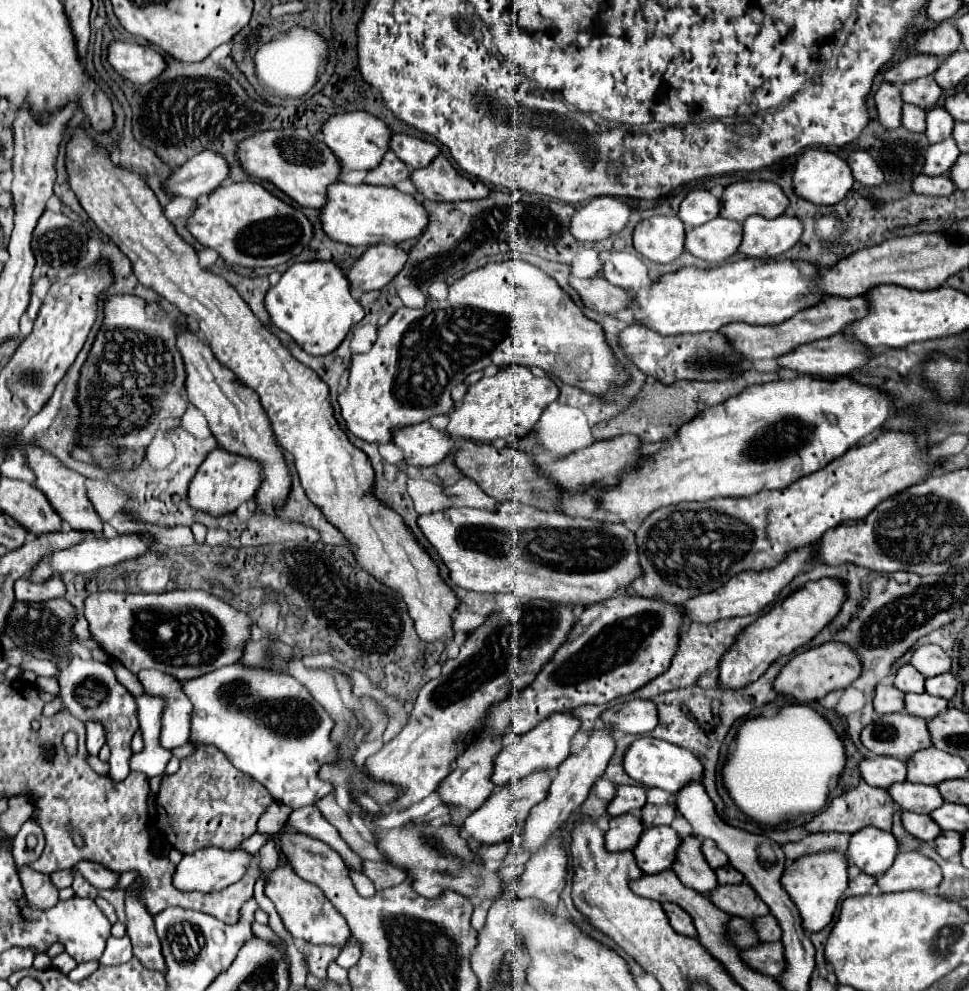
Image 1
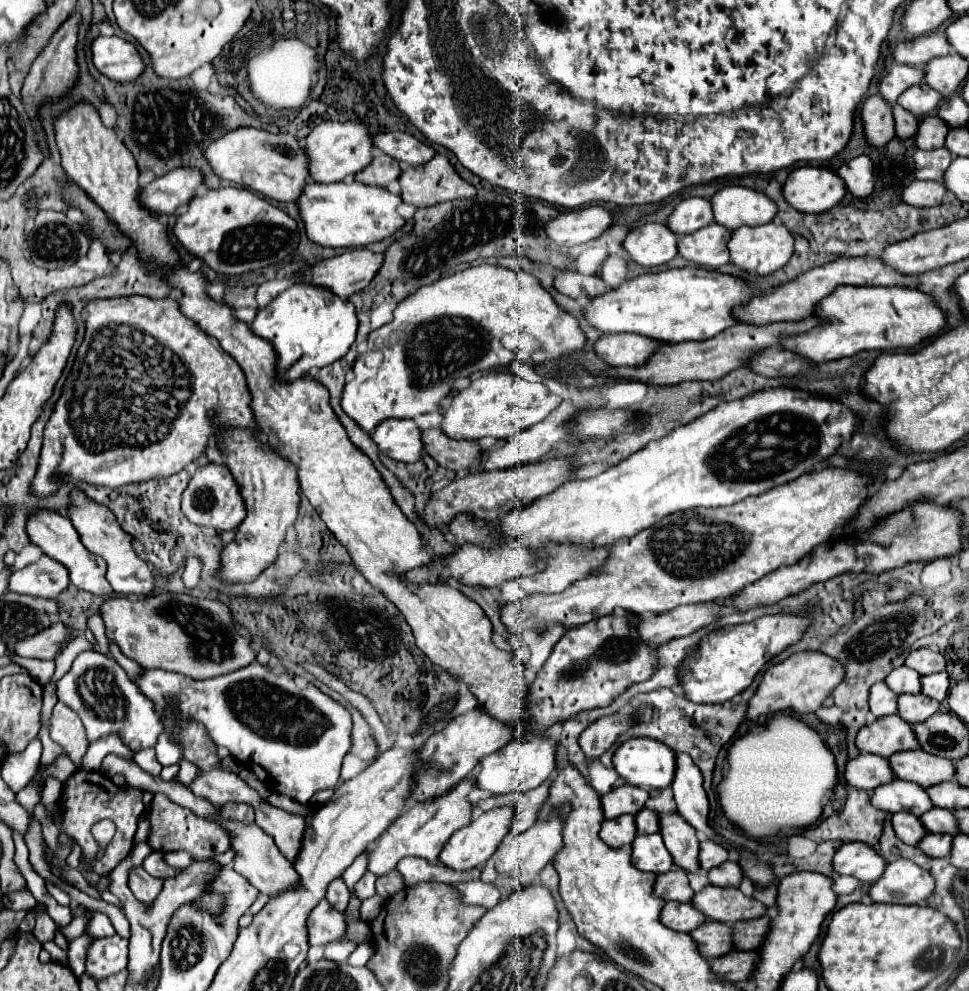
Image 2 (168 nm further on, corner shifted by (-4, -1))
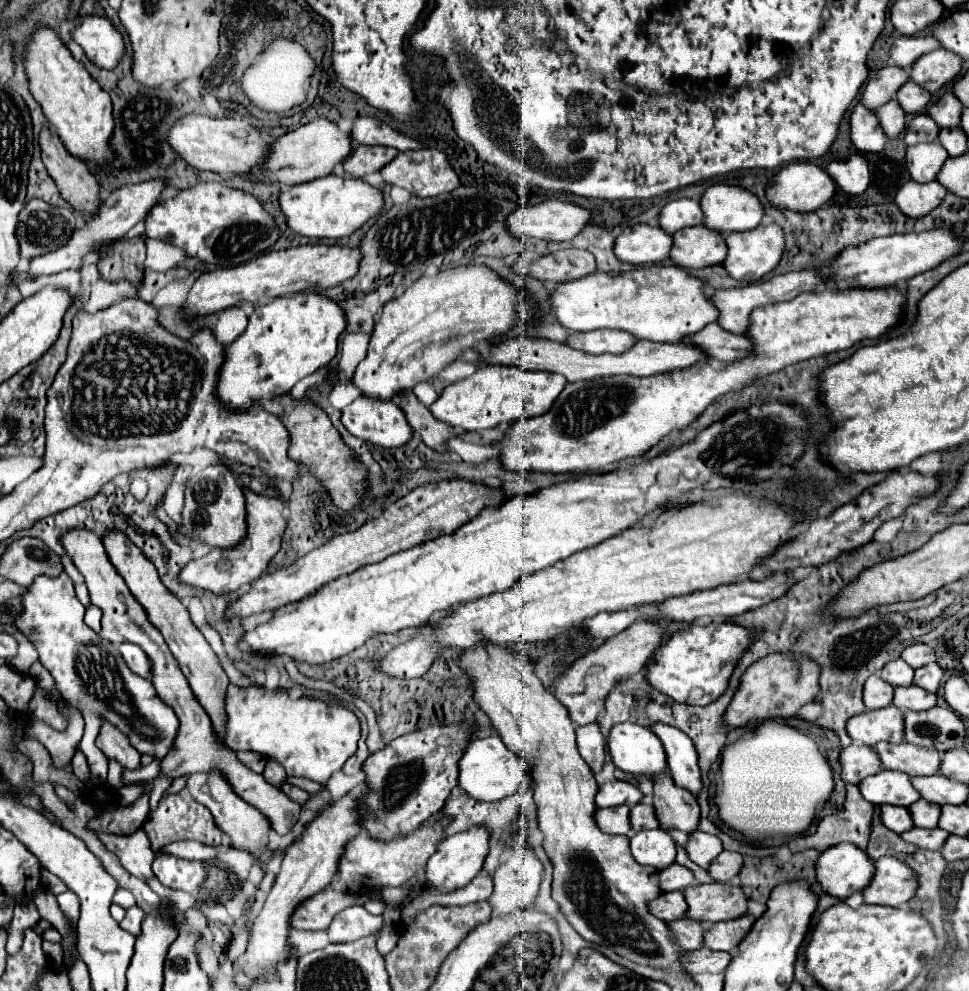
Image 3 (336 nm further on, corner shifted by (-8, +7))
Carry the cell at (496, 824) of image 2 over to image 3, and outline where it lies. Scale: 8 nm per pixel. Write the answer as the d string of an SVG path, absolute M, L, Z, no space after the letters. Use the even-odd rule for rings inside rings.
M471 826L469 830L461 834L443 838L437 844L437 852L427 862L427 868L425 868L427 886L449 892L449 890L465 886L471 878L475 878L483 866L485 856L489 854L489 836L491 836L491 830L487 826Z

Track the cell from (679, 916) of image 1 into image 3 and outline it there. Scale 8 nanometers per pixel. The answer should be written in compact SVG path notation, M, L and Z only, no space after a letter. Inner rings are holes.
M675 890L675 892L663 892L659 898L655 898L653 902L649 902L649 910L653 916L665 920L665 922L673 922L673 920L681 920L687 916L687 902L683 892Z

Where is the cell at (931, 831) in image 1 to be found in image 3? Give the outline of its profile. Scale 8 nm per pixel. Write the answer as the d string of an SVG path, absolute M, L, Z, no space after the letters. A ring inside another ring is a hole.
M887 804L881 806L881 820L887 824L889 830L897 834L903 834L905 830L911 830L915 826L907 808L897 808L897 806L887 806Z

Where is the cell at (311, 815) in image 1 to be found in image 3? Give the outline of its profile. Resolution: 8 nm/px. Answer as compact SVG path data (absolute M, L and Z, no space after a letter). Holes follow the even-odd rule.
M353 904L335 916L327 934L329 934L329 942L347 944L365 938L381 928L383 928L383 916L373 916L363 906Z

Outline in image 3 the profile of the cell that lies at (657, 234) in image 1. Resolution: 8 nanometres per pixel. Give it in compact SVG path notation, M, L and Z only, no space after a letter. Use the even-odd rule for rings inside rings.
M635 224L625 228L615 240L615 254L623 262L653 264L669 258L673 236L661 226Z

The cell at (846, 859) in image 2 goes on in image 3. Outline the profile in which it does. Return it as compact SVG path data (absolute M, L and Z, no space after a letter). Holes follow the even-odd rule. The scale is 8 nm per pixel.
M845 842L821 854L821 860L817 860L817 876L823 892L849 898L855 890L865 890L871 884L875 866L865 850Z

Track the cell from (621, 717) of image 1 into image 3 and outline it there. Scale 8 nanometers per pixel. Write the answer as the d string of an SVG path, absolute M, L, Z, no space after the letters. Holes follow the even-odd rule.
M597 722L579 726L577 730L577 746L583 756L583 760L591 766L593 772L599 772L605 758L605 738L601 734L601 728Z

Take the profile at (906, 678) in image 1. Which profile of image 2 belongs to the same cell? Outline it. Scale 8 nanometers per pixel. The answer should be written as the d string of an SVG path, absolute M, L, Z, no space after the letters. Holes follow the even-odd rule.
M899 666L889 672L885 678L885 684L895 692L895 694L919 694L921 692L921 682L919 674L907 666Z

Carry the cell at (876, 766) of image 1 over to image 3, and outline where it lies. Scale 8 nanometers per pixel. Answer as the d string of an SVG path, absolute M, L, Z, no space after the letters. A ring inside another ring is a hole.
M851 744L843 748L839 762L843 768L841 778L843 782L849 782L849 784L859 784L867 776L873 776L883 770L877 750L863 744Z

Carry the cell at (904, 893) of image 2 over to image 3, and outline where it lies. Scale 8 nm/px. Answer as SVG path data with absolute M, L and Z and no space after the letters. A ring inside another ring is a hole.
M893 856L875 860L875 878L863 890L865 904L903 906L917 892L917 872Z

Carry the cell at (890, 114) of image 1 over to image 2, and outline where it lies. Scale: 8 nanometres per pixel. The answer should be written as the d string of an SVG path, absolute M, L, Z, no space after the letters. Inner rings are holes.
M881 96L867 98L859 110L859 116L863 122L865 142L869 146L881 148L891 138L895 138L895 124L893 124L891 106Z

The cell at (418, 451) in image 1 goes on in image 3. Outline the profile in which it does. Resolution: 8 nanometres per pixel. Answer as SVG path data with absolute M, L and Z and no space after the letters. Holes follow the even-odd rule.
M359 396L343 408L341 420L357 438L383 448L399 448L413 438L413 428L403 410L391 400L365 400L365 396Z

